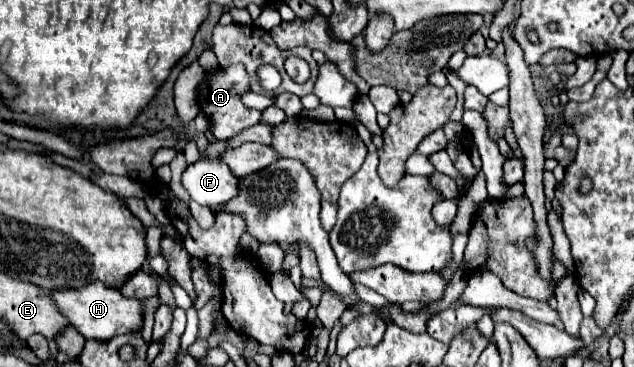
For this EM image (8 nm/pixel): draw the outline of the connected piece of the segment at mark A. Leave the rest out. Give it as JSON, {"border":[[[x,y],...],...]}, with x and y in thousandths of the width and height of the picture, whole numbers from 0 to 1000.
{"border":[[[368,174],[361,185],[349,185],[342,202],[323,202],[323,218],[314,234],[314,256],[311,256],[311,278],[317,305],[326,316],[330,338],[333,338],[333,360],[345,387],[358,387],[368,371],[374,371],[380,354],[396,349],[402,338],[412,332],[412,305],[409,300],[396,300],[380,278],[380,262],[390,256],[393,240],[393,202],[386,196],[383,174]]]}

